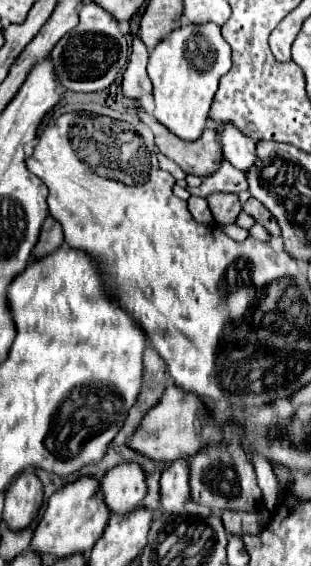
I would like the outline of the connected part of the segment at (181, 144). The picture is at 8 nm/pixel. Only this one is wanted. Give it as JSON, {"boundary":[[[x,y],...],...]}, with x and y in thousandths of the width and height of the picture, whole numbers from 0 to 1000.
{"boundary":[[[447,200],[447,207],[492,231],[511,267],[543,281],[556,281],[601,309],[666,313],[672,306],[685,309],[704,299],[704,284],[717,284],[717,270],[711,270],[711,256],[698,253],[698,235],[678,221],[659,224],[653,239],[633,249],[601,253],[550,239],[550,231],[537,231],[531,224],[518,224],[518,217],[498,207],[473,200]]]}

